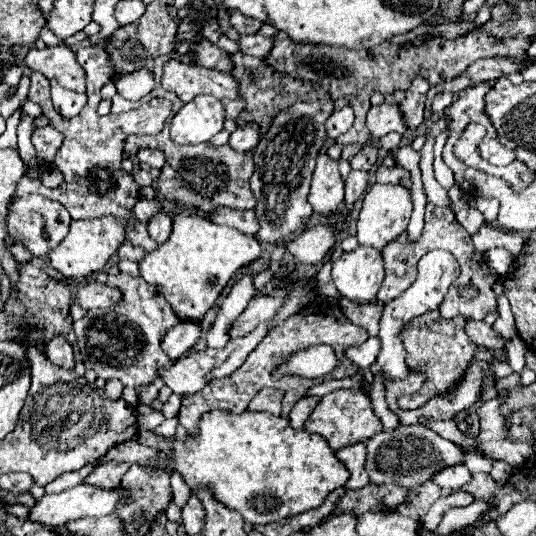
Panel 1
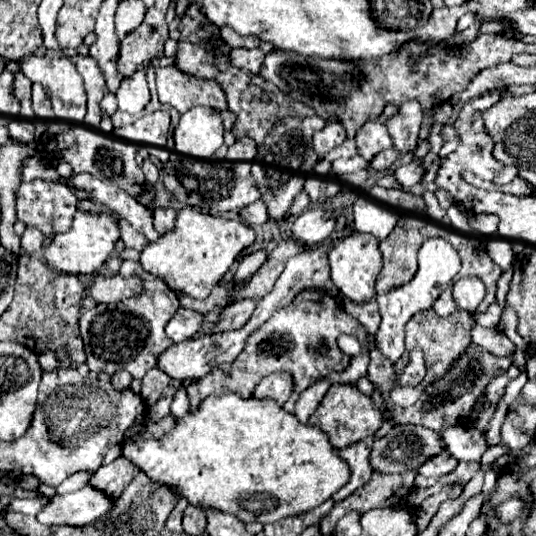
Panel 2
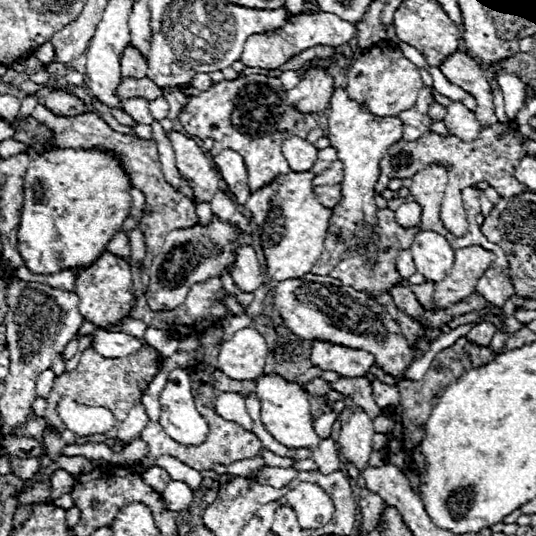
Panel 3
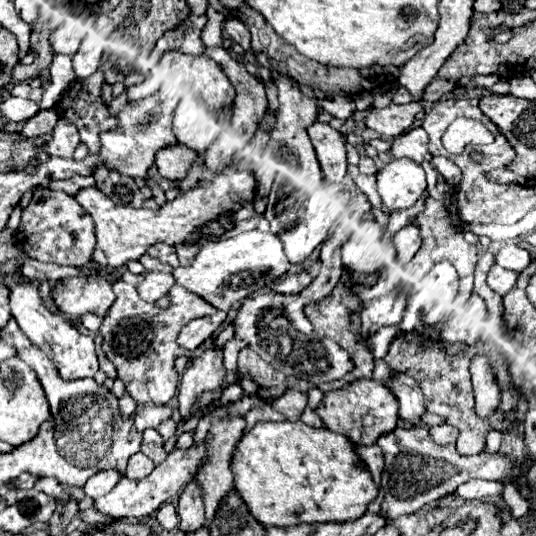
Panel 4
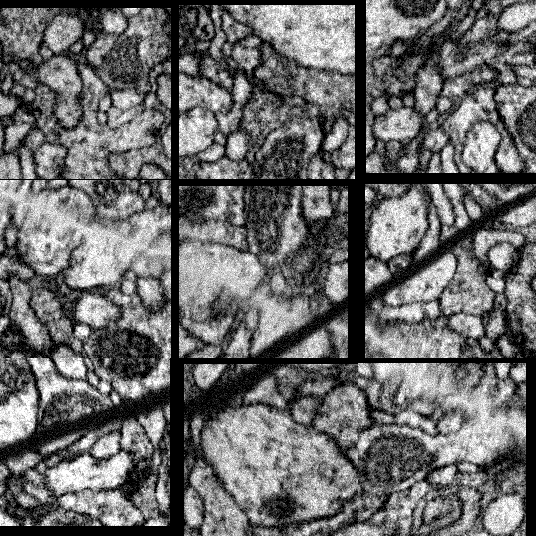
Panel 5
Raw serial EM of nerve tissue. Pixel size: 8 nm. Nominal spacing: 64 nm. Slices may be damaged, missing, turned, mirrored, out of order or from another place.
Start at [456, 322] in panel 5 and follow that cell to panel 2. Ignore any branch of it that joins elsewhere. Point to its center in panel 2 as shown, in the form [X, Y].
[500, 345]

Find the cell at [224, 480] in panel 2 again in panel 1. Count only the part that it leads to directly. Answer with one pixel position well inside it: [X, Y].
[257, 464]

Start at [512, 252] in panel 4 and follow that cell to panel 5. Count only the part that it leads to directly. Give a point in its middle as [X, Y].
[505, 257]

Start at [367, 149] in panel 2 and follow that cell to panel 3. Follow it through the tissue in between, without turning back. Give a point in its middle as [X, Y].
[354, 437]

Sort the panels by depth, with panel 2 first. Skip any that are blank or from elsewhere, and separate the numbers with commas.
2, 1, 5, 3, 4

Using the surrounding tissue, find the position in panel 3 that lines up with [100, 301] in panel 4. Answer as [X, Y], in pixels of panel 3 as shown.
[303, 98]

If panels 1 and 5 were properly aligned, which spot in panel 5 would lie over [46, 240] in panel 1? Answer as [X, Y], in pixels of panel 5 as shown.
[53, 253]

